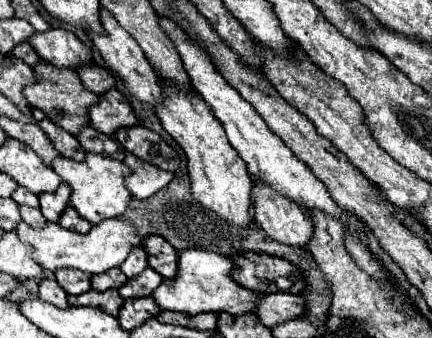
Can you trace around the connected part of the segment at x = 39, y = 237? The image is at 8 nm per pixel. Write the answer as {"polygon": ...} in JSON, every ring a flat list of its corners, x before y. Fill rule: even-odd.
{"polygon":[[108,218,96,224,88,234,78,234,52,222,44,230,34,230,26,222,20,222,16,232,20,234,22,242,28,242,34,248,36,262,40,262,40,266,44,266,48,272,58,268,78,268,86,274,102,274,114,266,120,266,134,248,144,244,144,236,140,236,130,222,120,218]]}

